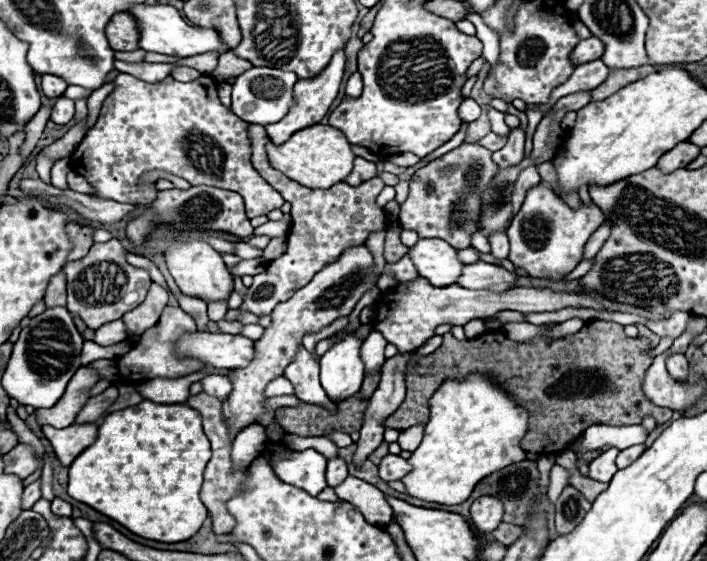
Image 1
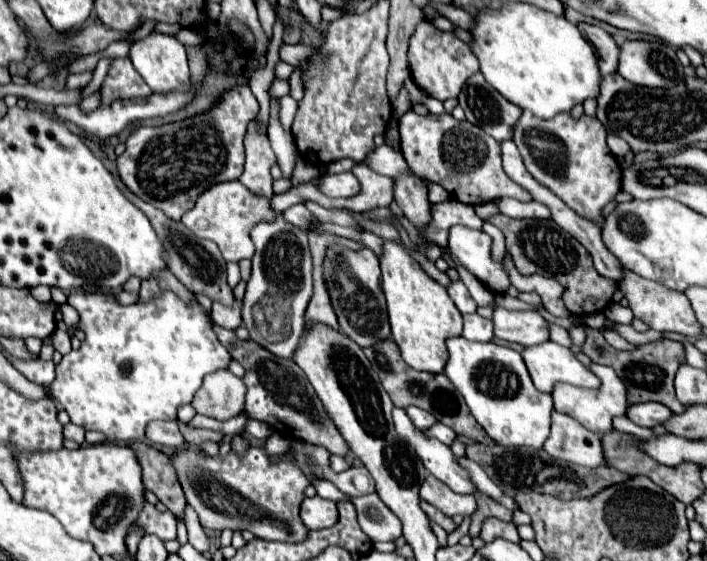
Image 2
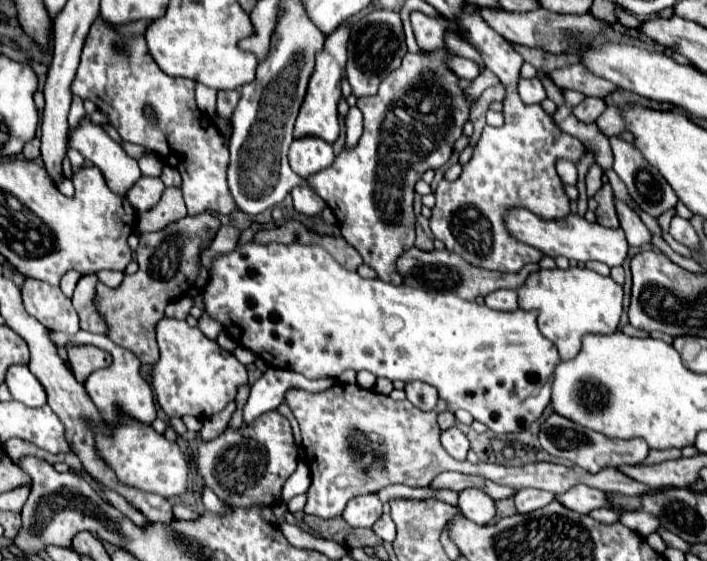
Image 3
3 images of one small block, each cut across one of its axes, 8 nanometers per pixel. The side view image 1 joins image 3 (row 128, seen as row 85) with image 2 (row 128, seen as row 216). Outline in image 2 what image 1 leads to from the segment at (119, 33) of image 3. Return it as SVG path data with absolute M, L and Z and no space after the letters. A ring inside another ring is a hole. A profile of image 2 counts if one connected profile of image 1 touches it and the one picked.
M256 122L250 124L246 136L246 168L240 182L256 196L272 196L272 176L270 168L276 164L276 156L270 148L268 136L256 132Z

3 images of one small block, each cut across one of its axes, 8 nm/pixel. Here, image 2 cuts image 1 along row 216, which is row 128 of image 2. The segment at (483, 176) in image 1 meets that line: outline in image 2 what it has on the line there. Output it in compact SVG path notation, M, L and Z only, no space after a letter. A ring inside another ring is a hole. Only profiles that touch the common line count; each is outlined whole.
M406 112L400 118L400 150L414 176L442 186L458 202L476 206L504 196L520 202L532 200L530 192L510 180L502 170L500 144L466 120L458 122L450 114L418 116L416 112Z

